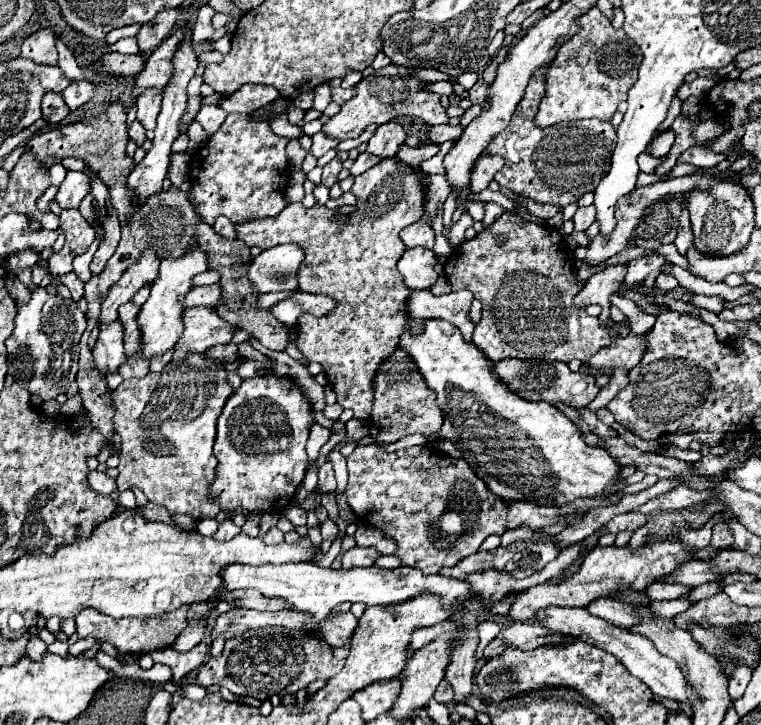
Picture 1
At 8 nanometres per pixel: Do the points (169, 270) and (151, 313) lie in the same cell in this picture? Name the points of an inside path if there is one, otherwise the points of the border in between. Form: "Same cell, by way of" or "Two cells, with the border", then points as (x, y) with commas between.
Same cell, by way of (165, 300)

